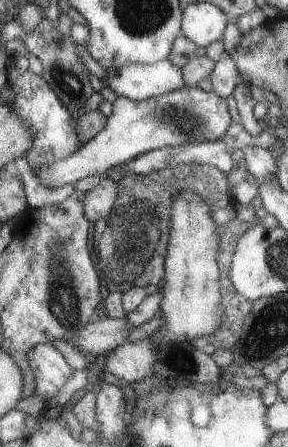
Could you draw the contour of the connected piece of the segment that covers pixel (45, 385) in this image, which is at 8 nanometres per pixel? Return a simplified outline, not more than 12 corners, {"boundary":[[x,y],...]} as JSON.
{"boundary":[[51,342],[26,351],[33,391],[43,401],[72,371]]}

